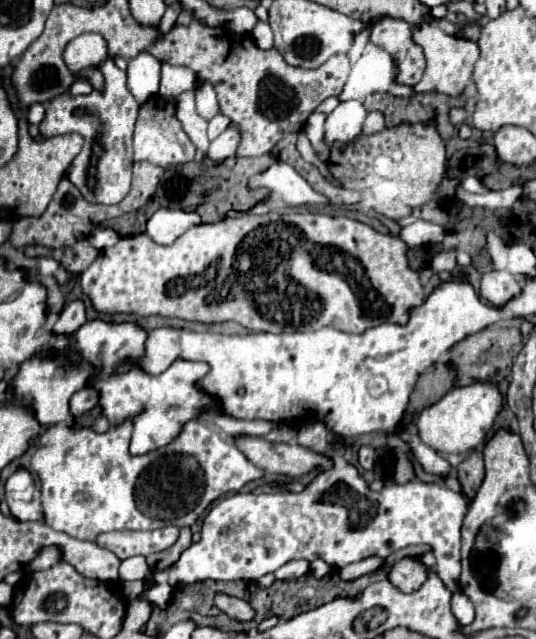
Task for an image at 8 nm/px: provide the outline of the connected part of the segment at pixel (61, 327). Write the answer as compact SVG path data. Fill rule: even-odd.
M73 301L63 307L59 313L59 319L53 327L55 335L73 337L73 331L79 331L79 327L85 323L85 305L81 301Z

